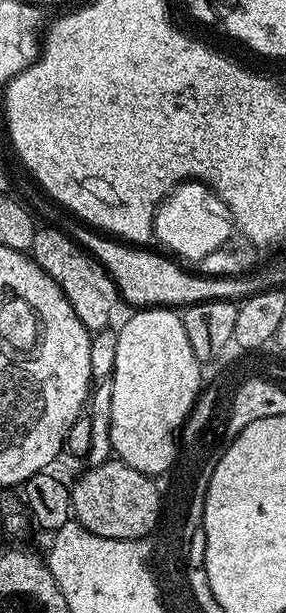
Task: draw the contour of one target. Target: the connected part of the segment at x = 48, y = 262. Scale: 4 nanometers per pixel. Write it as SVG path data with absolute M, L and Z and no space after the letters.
M39 226L32 237L29 254L38 262L40 269L60 285L68 305L76 309L76 317L85 325L87 331L95 333L111 326L114 306L120 303L118 288L110 279L109 273L86 248L79 245L73 234L65 235L58 227Z

